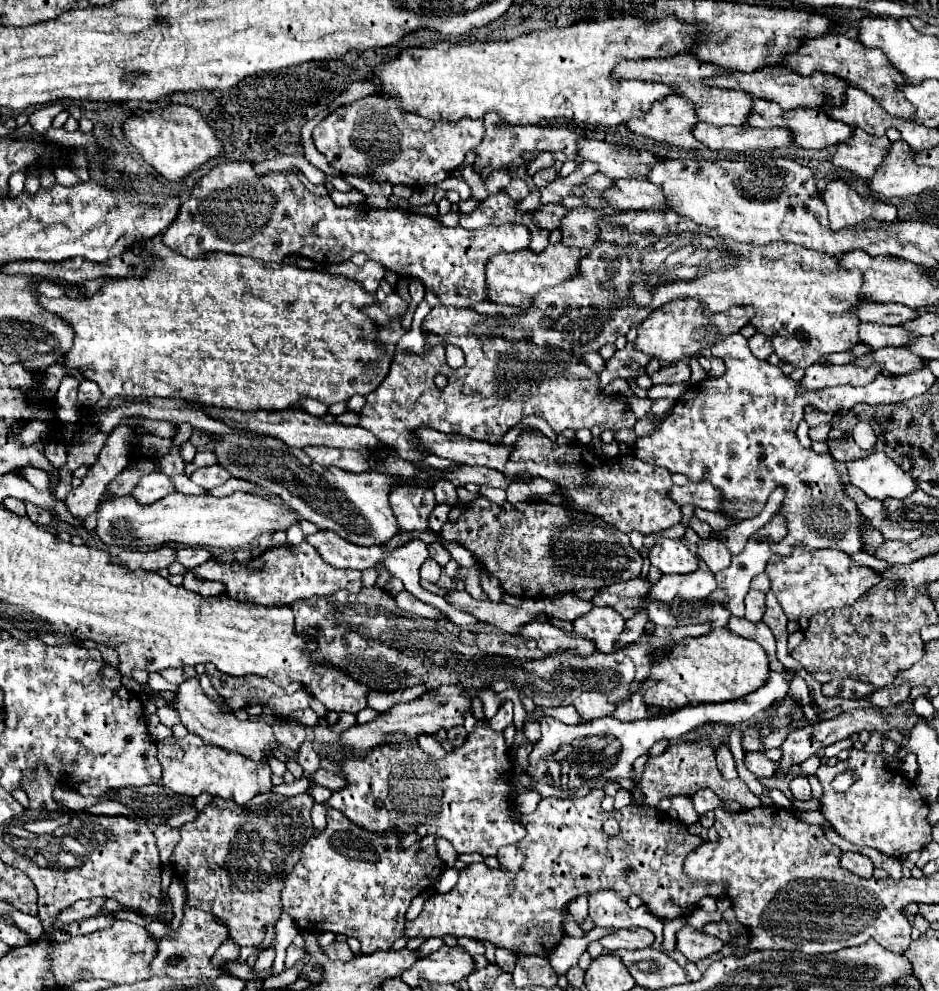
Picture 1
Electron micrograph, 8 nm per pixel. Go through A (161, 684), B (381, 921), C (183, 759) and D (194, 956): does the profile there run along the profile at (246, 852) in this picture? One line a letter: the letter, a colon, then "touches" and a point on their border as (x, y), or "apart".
A: apart
B: touches (291, 871)
C: touches (239, 803)
D: touches (203, 910)

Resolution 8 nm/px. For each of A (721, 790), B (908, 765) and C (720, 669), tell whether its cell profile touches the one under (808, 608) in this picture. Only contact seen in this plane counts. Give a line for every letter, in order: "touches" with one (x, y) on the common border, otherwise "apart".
A: apart
B: apart
C: apart

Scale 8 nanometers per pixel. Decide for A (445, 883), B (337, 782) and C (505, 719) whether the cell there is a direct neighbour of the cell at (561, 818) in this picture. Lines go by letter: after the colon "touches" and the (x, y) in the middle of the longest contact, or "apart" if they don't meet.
A: touches (450, 888)
B: apart
C: apart

